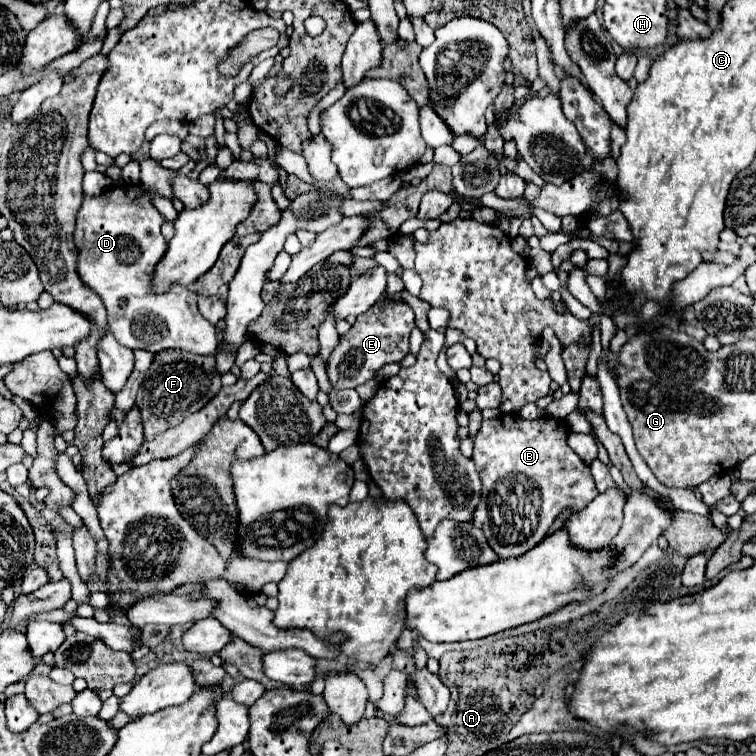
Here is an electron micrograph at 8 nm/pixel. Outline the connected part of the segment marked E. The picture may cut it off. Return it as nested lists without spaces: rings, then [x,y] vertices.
[[[377,302],[369,312],[357,316],[353,328],[341,336],[339,346],[329,358],[327,376],[335,390],[357,388],[369,382],[377,370],[389,362],[401,362],[409,354],[409,334],[415,328],[413,310],[401,302]]]

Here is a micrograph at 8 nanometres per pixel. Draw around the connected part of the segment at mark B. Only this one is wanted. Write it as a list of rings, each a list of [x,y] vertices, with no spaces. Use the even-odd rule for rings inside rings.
[[[499,414],[493,420],[483,420],[483,426],[475,438],[475,448],[471,460],[481,476],[481,504],[473,514],[473,524],[485,532],[489,546],[499,558],[521,556],[539,544],[561,508],[583,510],[599,492],[591,478],[589,466],[569,448],[567,444],[569,424],[553,416],[539,416],[535,420],[523,420],[519,414]]]

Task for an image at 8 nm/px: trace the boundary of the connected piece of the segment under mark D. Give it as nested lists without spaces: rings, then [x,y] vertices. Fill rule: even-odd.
[[[149,158],[141,162],[139,184],[125,188],[125,190],[117,188],[117,190],[105,190],[97,196],[83,196],[83,204],[77,212],[77,222],[75,222],[75,232],[73,232],[73,242],[79,250],[77,274],[83,280],[83,284],[91,288],[103,300],[109,312],[109,330],[119,340],[119,344],[125,344],[131,350],[141,348],[141,350],[161,352],[169,348],[181,348],[193,354],[215,354],[217,344],[219,344],[217,330],[209,320],[205,320],[199,314],[197,292],[183,288],[183,286],[173,286],[167,294],[151,294],[149,290],[151,274],[167,250],[167,242],[161,234],[161,224],[165,222],[165,218],[153,206],[153,198],[157,194],[173,198],[173,188],[169,180],[173,180],[175,174],[177,174],[175,170],[167,170]]]

